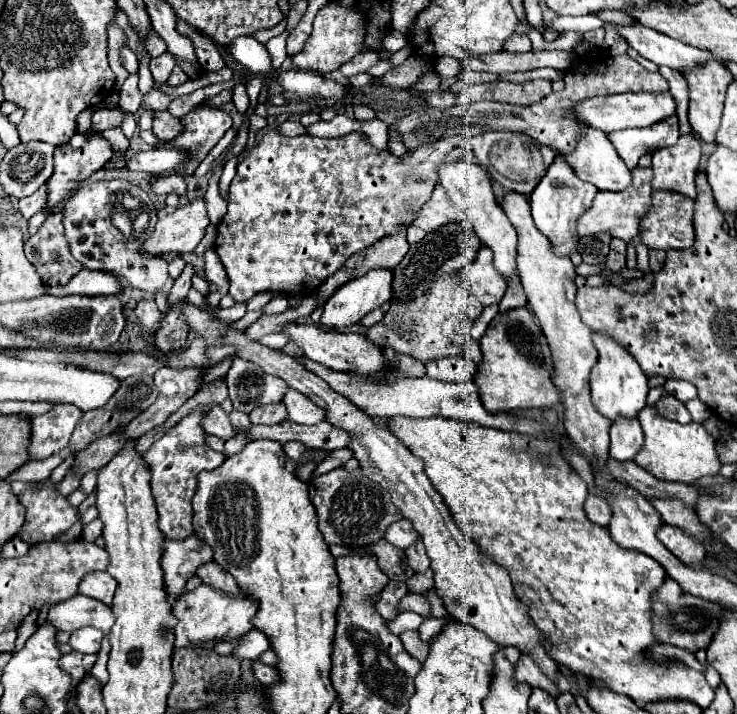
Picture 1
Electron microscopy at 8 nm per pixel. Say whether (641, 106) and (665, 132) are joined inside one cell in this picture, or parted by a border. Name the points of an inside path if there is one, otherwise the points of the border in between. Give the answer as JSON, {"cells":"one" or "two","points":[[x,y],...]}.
{"cells":"two","points":[[607,134],[611,133],[612,131],[619,131],[622,129],[651,127],[652,125],[660,124],[662,121],[669,120],[673,116],[677,116]]}

